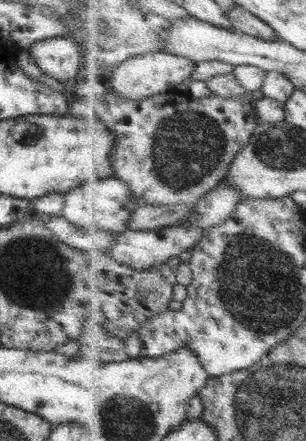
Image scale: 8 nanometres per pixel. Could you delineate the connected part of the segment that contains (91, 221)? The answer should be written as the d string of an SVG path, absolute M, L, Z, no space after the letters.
M107 177L100 181L84 181L80 187L67 191L64 196L64 205L61 216L72 228L105 229L114 233L122 233L129 229L134 213L139 206L133 196L133 190L118 177Z

